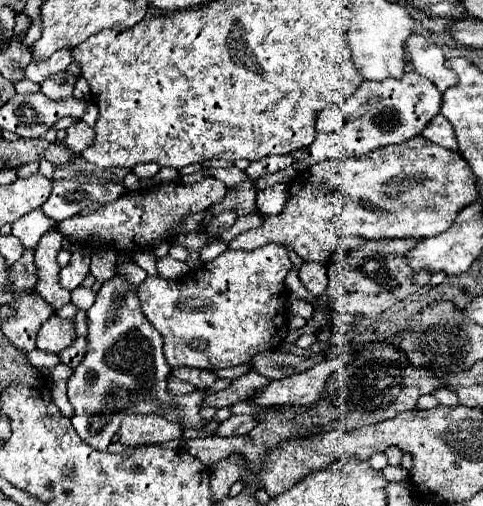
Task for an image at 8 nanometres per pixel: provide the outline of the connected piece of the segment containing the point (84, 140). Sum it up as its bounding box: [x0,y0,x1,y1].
[65,121,95,153]

